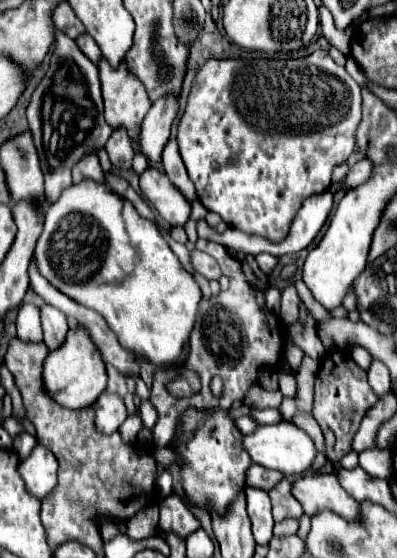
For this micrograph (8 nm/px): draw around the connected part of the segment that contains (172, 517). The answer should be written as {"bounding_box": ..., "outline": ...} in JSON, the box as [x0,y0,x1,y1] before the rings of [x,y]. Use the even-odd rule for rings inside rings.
{"bounding_box":[158,493,201,537],"outline":[[[171,493],[162,499],[159,511],[158,527],[163,532],[174,532],[180,537],[187,537],[201,527],[199,519],[187,509],[185,501],[177,493]]]}

